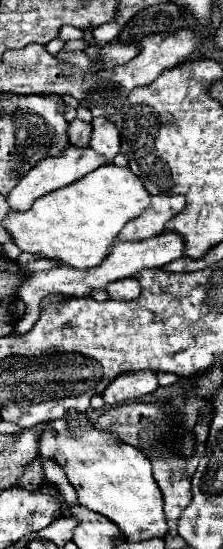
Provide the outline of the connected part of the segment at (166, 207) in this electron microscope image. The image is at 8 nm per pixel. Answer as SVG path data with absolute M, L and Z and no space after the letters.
M152 195L148 211L132 219L132 223L126 223L116 241L140 241L152 235L160 235L164 231L164 223L178 215L184 209L184 203L184 195Z

